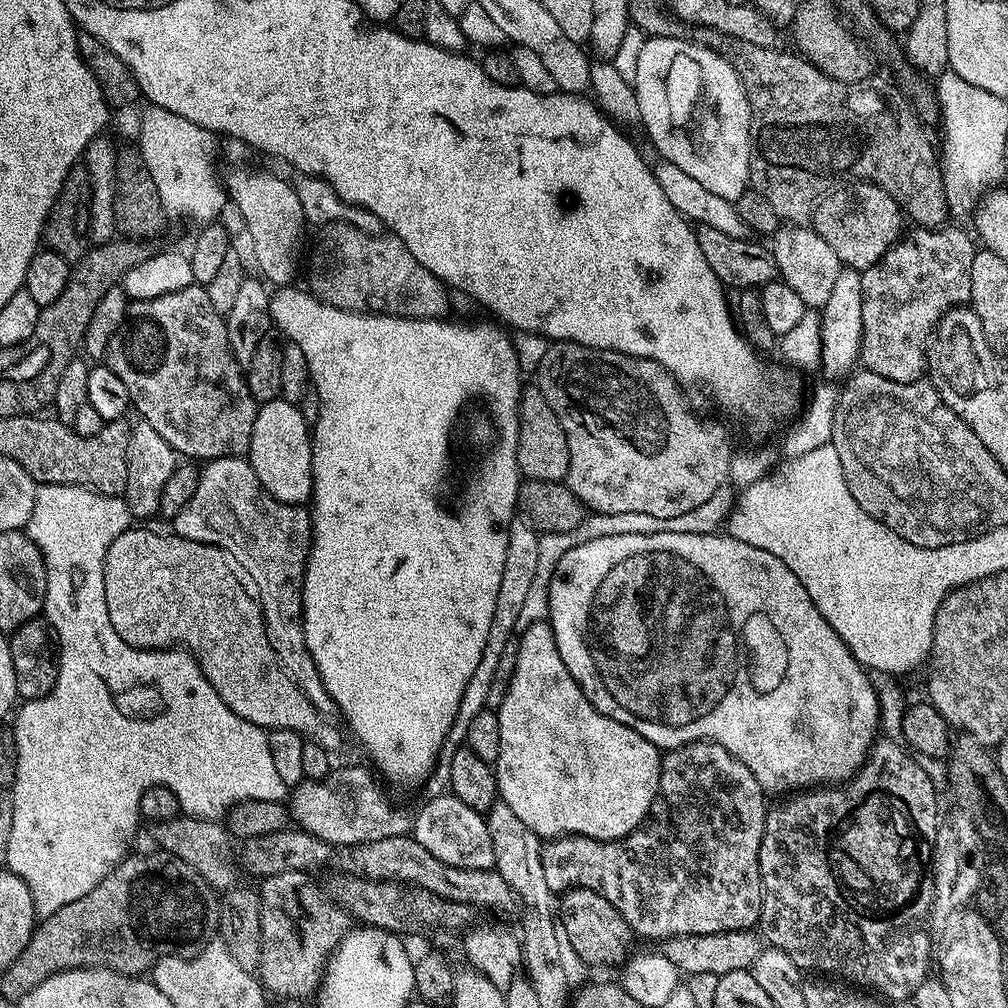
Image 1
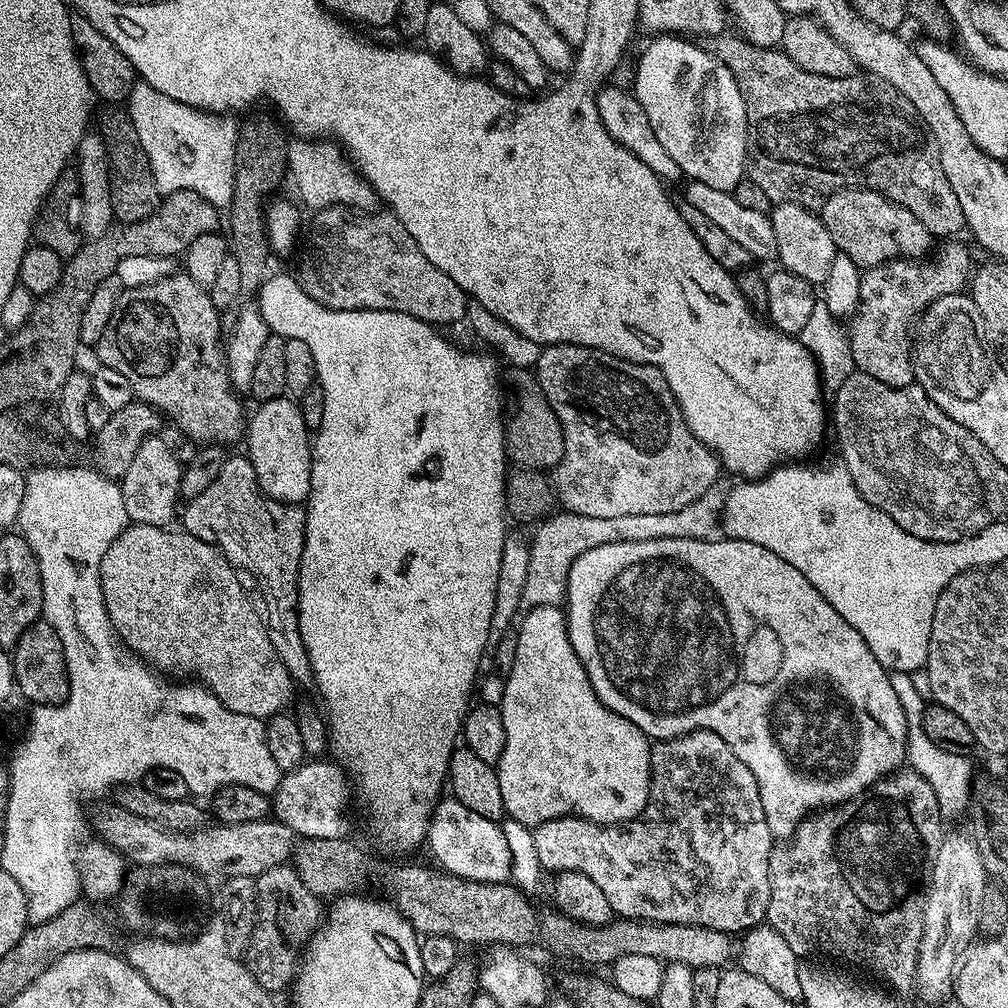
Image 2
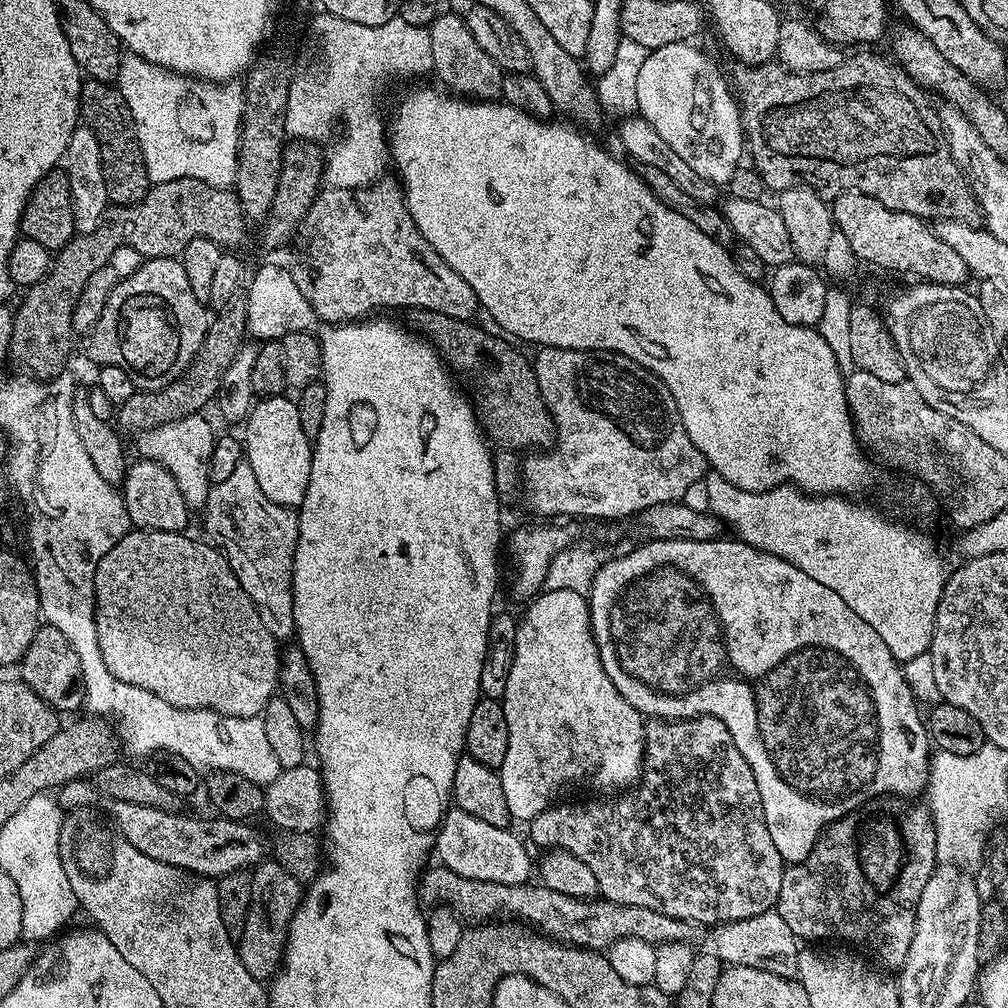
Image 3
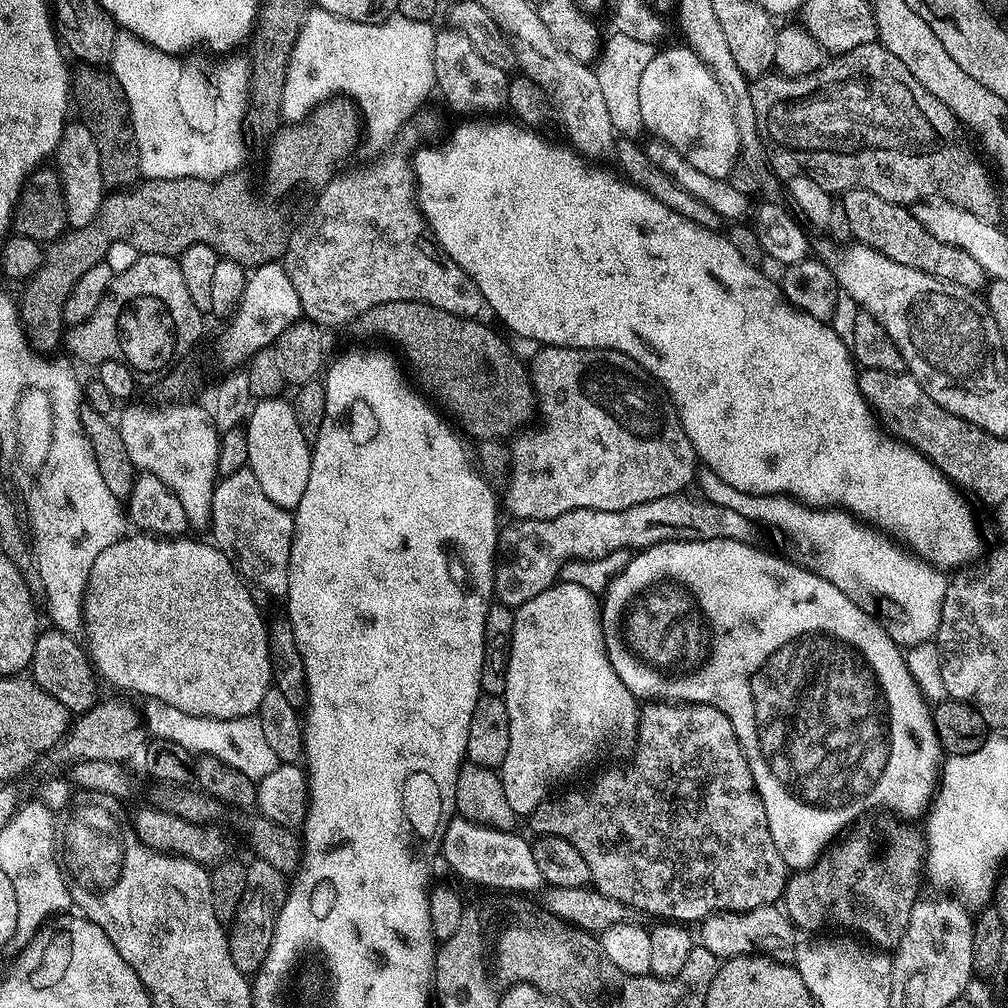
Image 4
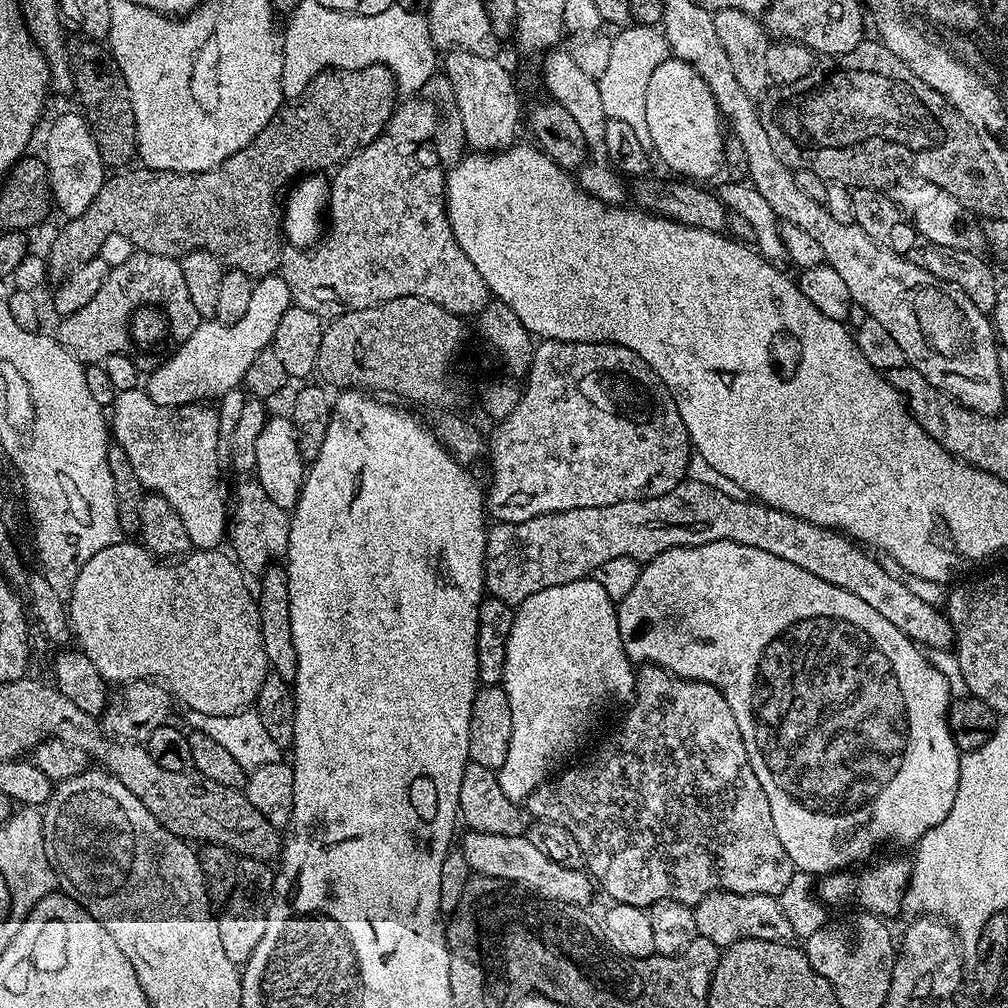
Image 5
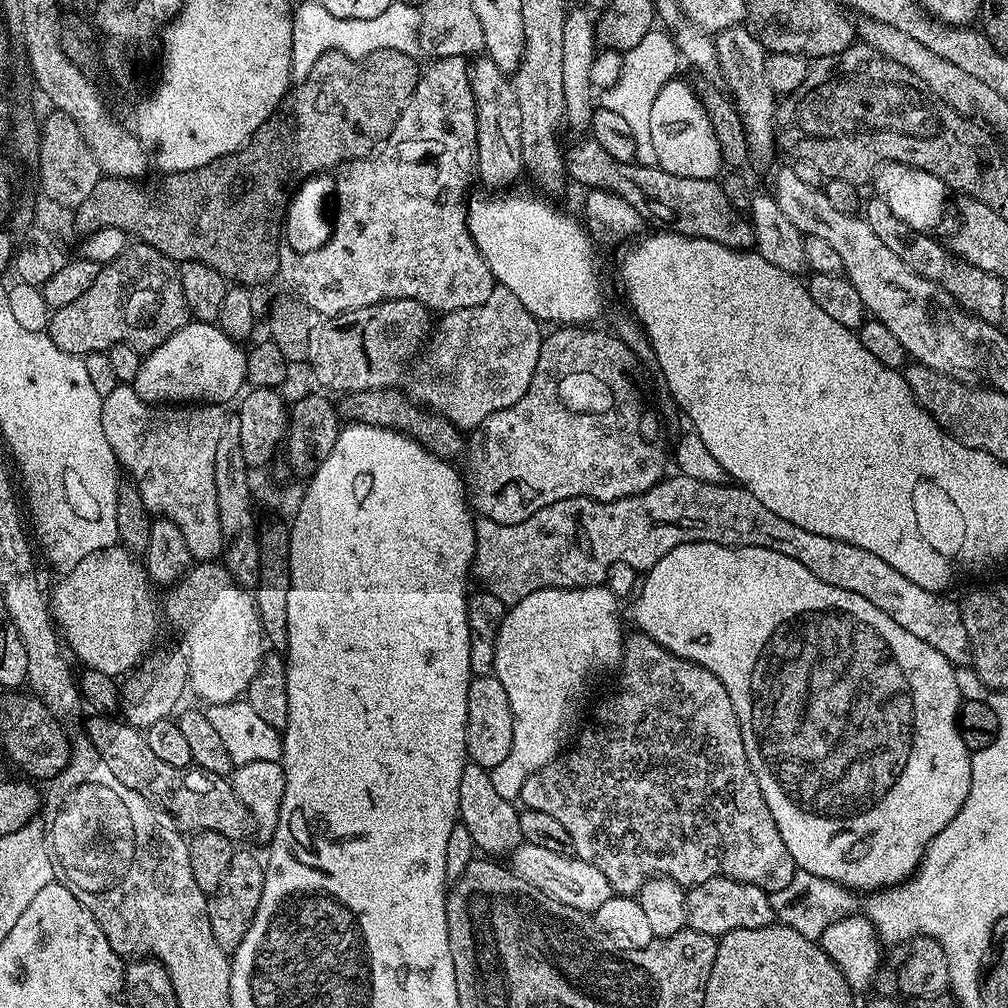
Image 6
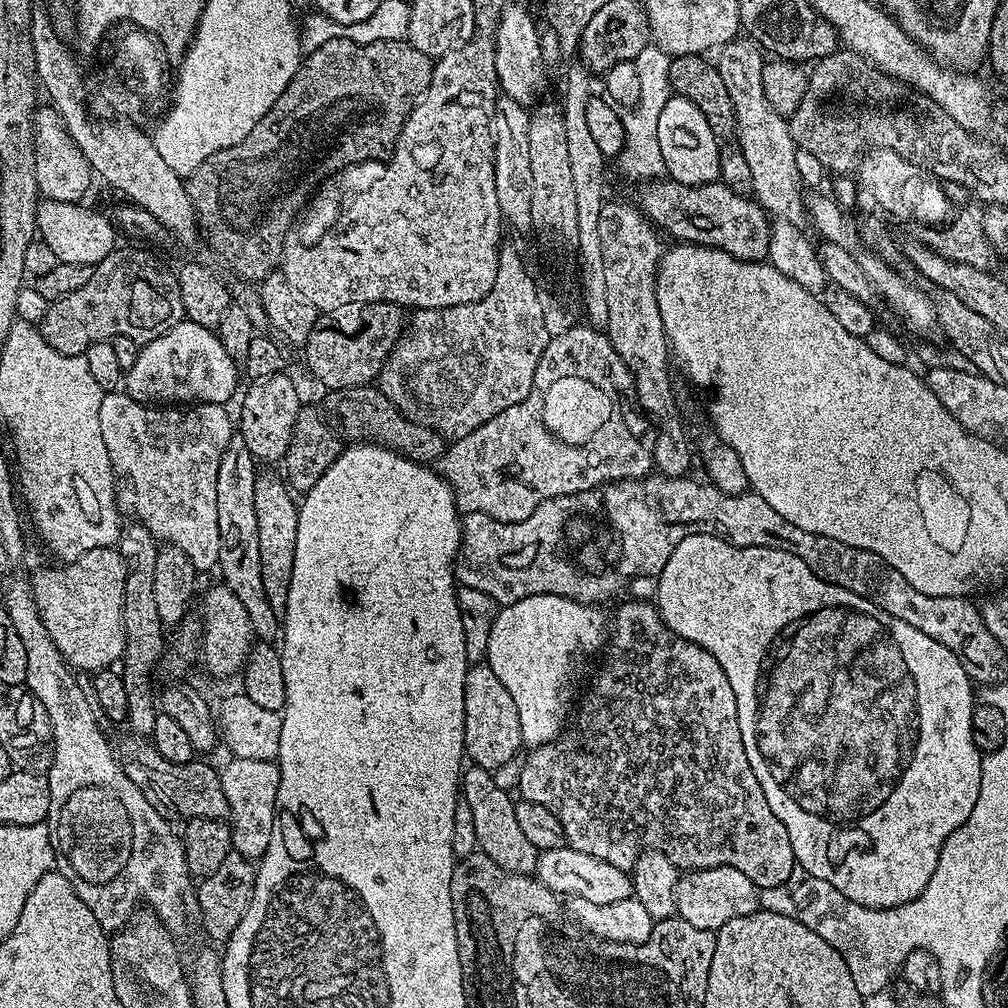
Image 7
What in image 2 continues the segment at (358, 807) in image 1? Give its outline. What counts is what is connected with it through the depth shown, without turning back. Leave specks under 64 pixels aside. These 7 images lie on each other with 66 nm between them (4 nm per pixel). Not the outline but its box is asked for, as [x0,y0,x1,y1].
[270,758,350,840]

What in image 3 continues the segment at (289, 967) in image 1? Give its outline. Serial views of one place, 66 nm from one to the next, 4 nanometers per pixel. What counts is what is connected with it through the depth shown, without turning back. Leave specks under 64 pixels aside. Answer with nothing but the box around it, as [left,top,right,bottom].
[238,858,302,982]

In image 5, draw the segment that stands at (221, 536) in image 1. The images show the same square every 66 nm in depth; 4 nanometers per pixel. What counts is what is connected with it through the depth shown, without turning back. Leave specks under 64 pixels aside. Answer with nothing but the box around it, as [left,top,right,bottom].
[226,478,290,574]

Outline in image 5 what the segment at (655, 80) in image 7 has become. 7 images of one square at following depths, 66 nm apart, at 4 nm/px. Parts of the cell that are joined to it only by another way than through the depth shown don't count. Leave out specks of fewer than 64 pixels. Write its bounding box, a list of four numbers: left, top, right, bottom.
[597,25,671,146]

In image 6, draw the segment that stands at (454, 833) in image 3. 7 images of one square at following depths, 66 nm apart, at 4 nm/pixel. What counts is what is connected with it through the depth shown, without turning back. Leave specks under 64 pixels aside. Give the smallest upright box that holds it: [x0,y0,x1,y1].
[510,843,614,914]

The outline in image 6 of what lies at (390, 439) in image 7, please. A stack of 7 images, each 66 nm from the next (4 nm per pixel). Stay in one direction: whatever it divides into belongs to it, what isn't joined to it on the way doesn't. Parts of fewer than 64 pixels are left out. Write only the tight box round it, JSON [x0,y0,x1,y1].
[338,388,465,462]

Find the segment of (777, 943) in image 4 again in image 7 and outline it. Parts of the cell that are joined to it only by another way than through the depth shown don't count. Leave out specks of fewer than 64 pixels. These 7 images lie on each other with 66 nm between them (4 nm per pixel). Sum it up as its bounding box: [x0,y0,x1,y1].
[676,866,760,930]

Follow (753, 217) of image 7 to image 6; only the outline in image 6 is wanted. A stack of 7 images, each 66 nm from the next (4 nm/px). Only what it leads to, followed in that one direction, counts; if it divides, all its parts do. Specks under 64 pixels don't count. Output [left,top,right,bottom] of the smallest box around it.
[564,138,754,250]

